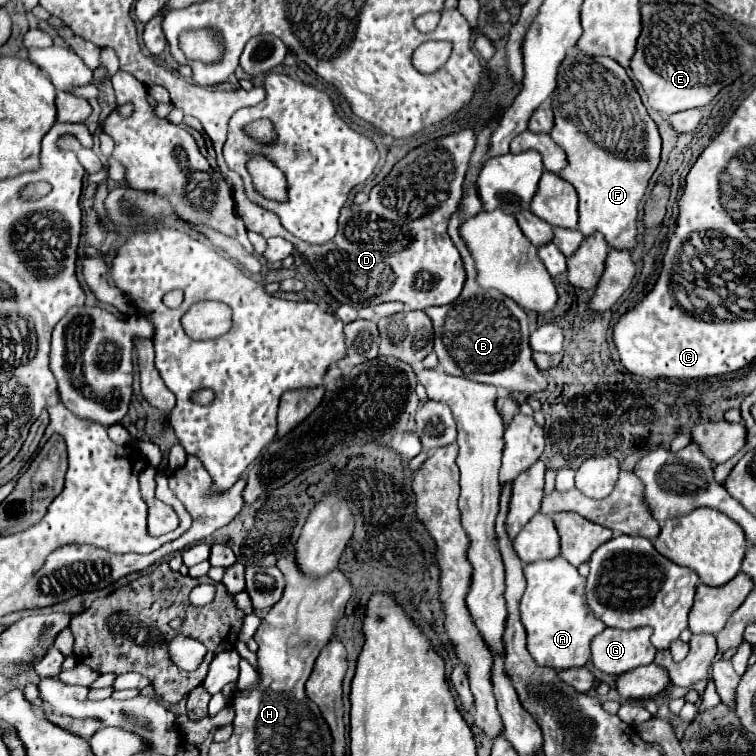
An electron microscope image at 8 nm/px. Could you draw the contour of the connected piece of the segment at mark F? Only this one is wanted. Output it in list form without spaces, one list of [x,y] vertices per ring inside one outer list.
[[[568,56],[558,68],[558,86],[552,92],[552,110],[554,128],[550,136],[568,156],[568,164],[564,170],[560,170],[558,176],[568,180],[576,188],[580,198],[578,230],[584,236],[592,232],[602,232],[606,242],[616,250],[634,248],[638,202],[642,200],[648,180],[652,178],[660,162],[660,134],[656,124],[648,116],[630,76],[620,64],[606,56]]]

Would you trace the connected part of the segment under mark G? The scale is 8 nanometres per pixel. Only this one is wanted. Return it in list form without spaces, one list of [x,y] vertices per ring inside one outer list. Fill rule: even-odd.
[[[606,628],[592,640],[592,662],[600,672],[610,676],[618,676],[642,664],[652,664],[656,648],[650,636],[650,628]]]

